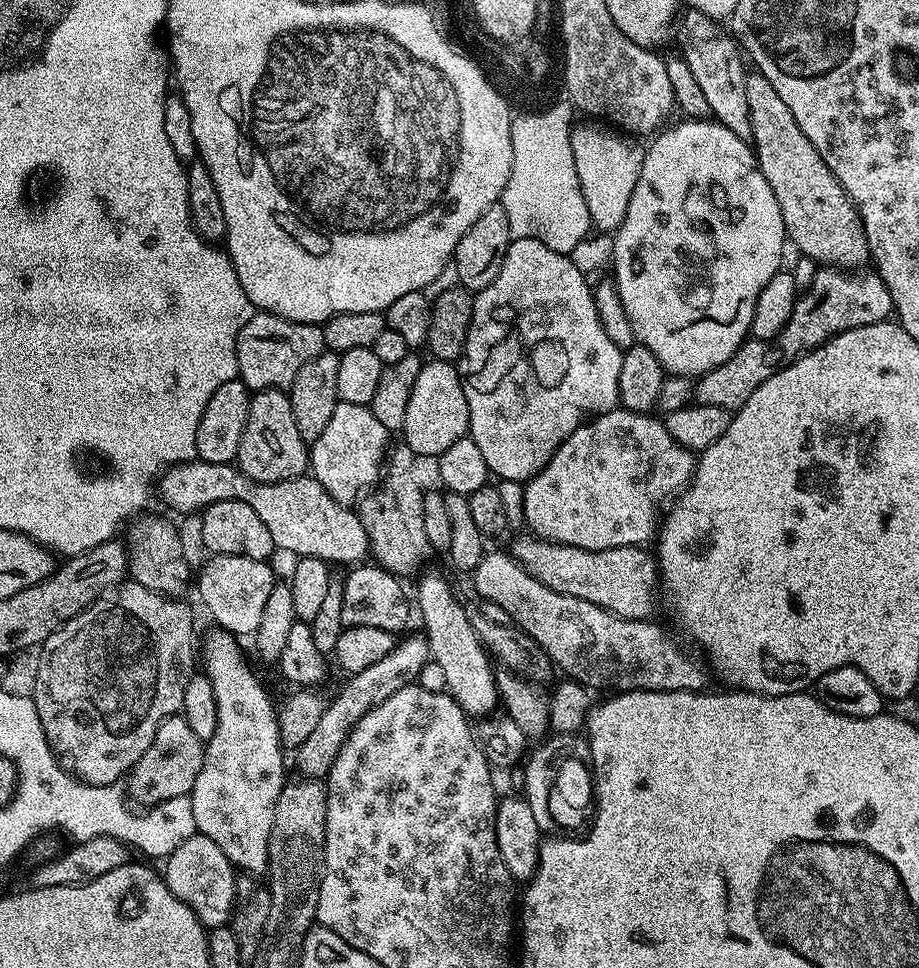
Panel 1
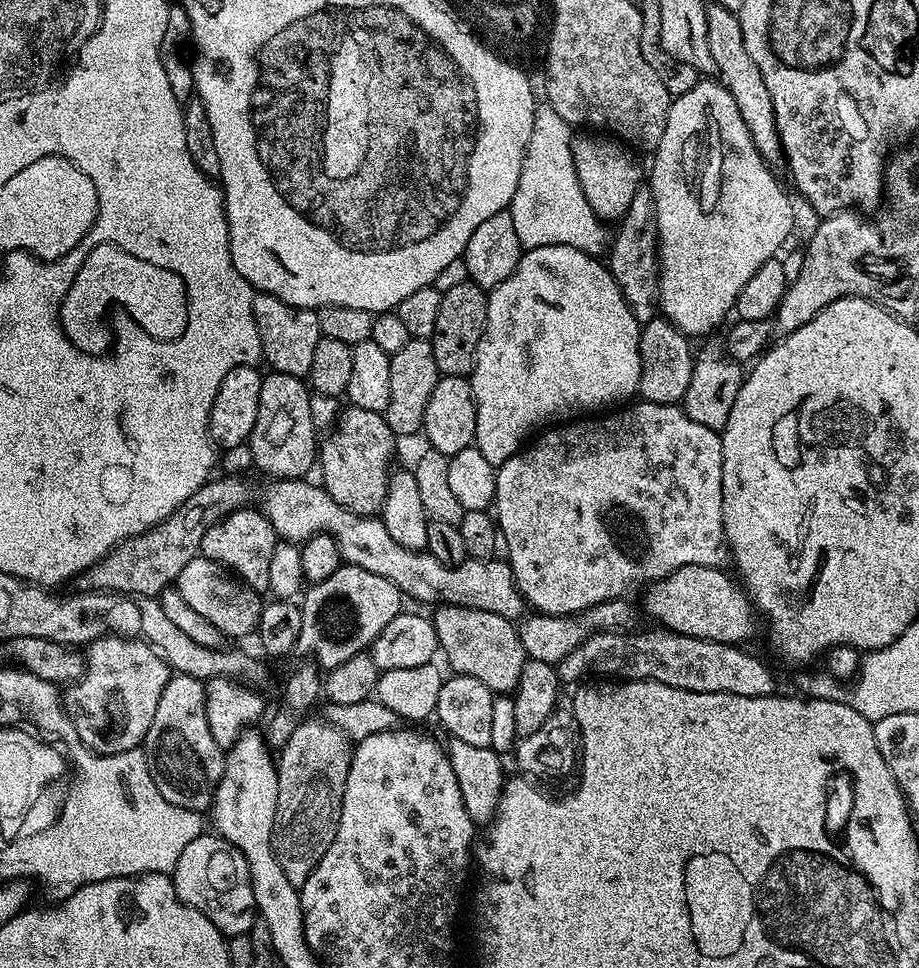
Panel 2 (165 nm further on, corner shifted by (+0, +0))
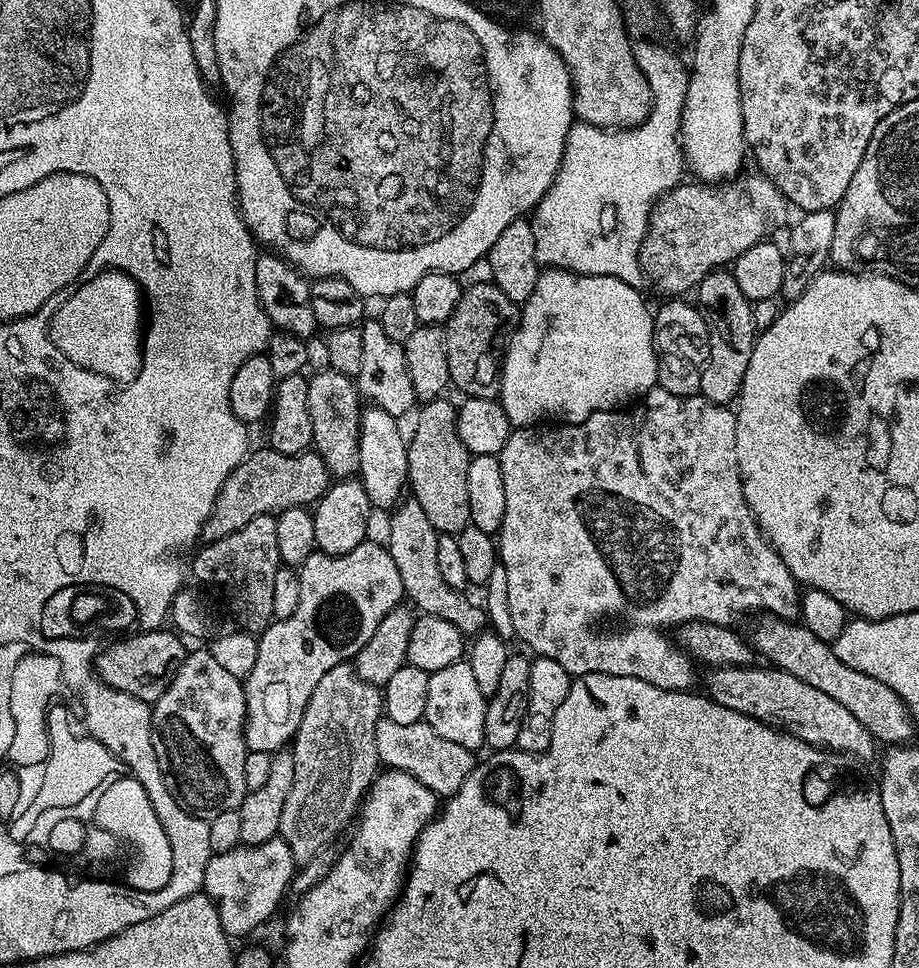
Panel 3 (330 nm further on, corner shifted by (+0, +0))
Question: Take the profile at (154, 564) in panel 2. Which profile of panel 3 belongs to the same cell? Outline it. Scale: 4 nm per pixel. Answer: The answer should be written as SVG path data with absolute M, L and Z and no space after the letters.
M275 450L267 451L249 451L242 463L228 475L218 494L216 505L212 507L212 517L204 524L202 536L205 541L226 538L259 516L279 514L287 508L315 505L328 489L328 467L315 450L299 452L293 456Z

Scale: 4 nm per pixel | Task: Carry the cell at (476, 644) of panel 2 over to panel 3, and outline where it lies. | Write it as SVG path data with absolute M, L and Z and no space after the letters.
M408 498L391 513L392 521L388 524L388 540L386 547L390 558L394 558L394 566L398 566L398 574L402 578L404 595L425 616L442 618L465 634L479 634L485 631L488 616L476 604L471 604L464 597L463 591L452 588L442 579L442 570L438 570L438 538L441 533L430 526L430 518L422 511L418 502Z

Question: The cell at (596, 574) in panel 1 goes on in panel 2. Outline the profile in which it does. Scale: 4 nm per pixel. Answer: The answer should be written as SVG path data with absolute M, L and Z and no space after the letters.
M684 566L674 570L674 574L657 580L643 593L644 608L649 618L679 636L702 638L719 644L747 645L747 640L756 632L758 613L748 593L726 573L724 568L710 566Z

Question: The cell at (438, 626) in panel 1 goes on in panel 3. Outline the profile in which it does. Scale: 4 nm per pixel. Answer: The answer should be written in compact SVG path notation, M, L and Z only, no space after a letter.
M368 406L360 413L358 479L366 490L366 498L370 498L370 502L377 509L395 509L408 488L408 440L405 433L404 436L400 433L400 424L401 421L397 417L386 414L386 410L381 408Z

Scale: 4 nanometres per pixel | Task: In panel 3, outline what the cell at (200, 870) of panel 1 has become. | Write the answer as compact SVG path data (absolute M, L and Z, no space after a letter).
M282 839L235 847L229 852L217 851L212 855L206 866L202 889L214 902L224 931L232 938L262 927L275 914L298 868L296 859L290 854L290 846Z

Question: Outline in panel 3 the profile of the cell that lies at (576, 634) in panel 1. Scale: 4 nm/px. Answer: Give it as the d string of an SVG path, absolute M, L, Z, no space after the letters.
M745 666L742 668L712 668L708 676L706 695L709 700L718 702L730 710L738 710L764 724L771 724L781 730L787 730L799 740L805 740L815 748L826 748L829 752L842 752L857 761L868 760L878 749L877 740L870 730L841 706L834 702L822 690L802 682L802 678L794 678L794 674L786 674L781 668L763 666Z

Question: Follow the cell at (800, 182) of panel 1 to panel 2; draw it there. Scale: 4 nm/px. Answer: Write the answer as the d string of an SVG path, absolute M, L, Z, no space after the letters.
M718 2L709 3L707 7L706 42L710 45L710 54L714 54L718 79L734 98L738 106L738 114L742 114L742 122L746 122L746 130L750 130L752 141L760 157L769 166L776 166L776 163L781 163L782 149L780 135L776 129L774 106L770 98L770 90L766 90L766 78L762 78L762 70L758 70L758 62L754 62L754 58L750 58L750 50L746 50L746 38L742 38L739 15L733 9L722 6Z

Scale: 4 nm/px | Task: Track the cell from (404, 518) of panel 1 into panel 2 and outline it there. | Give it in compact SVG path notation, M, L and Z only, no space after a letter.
M345 407L325 436L328 437L318 444L318 472L320 468L323 488L346 510L359 516L376 516L384 505L392 455L398 444L383 415L374 410Z

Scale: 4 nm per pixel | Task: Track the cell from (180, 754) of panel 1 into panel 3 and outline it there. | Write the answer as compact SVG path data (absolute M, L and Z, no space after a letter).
M189 651L185 655L182 666L178 670L178 674L174 674L174 682L170 682L168 689L162 694L162 698L158 698L156 703L151 705L152 709L152 741L154 742L154 754L158 754L158 766L162 770L162 774L168 780L168 788L176 795L176 799L184 805L190 812L197 814L209 814L208 812L229 812L235 813L239 809L240 803L244 800L245 792L249 791L248 784L248 759L250 753L246 742L244 741L244 715L246 714L246 698L244 697L244 686L241 680L234 678L234 674L228 673L220 663L215 660L211 651L204 652Z

